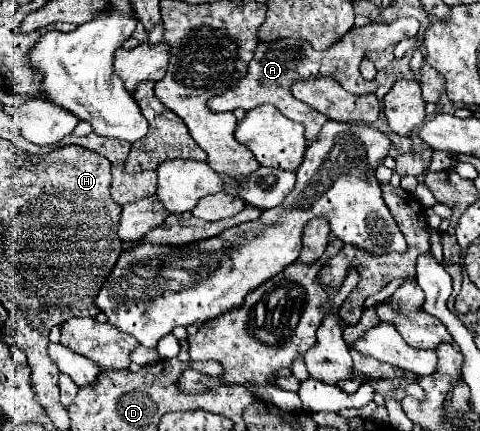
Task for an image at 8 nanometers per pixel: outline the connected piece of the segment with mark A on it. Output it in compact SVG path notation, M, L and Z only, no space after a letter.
M405 17L405 19L397 19L397 21L389 23L389 25L369 23L365 27L355 27L341 41L333 43L325 51L315 51L307 41L293 39L293 37L277 39L277 41L271 41L271 43L259 43L257 49L255 49L255 57L249 63L247 75L233 89L229 89L227 93L211 97L207 101L207 105L209 105L211 111L219 113L219 111L235 111L235 109L249 111L249 109L253 109L257 105L271 103L285 117L303 123L305 129L309 131L309 141L315 141L321 127L325 125L327 117L317 113L315 109L309 109L309 105L297 101L291 95L291 83L295 79L305 79L305 77L331 76L335 77L343 87L347 87L347 91L355 95L375 91L377 83L375 81L365 81L359 75L361 59L367 55L367 51L379 51L379 49L385 49L389 45L395 45L395 43L399 43L399 41L403 41L407 37L415 37L415 35L417 35L417 19Z

